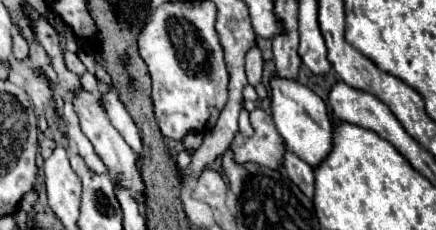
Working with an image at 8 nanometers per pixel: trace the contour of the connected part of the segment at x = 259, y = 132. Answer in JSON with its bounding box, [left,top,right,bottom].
[230,108,286,168]

